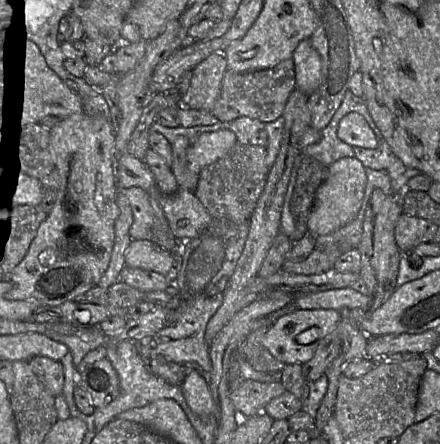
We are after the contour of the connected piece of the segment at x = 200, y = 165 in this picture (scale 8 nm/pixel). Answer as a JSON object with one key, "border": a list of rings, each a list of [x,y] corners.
{"border":[[[227,128],[200,135],[188,147],[187,160],[189,171],[199,176],[206,166],[222,158],[236,144],[235,135]]]}

